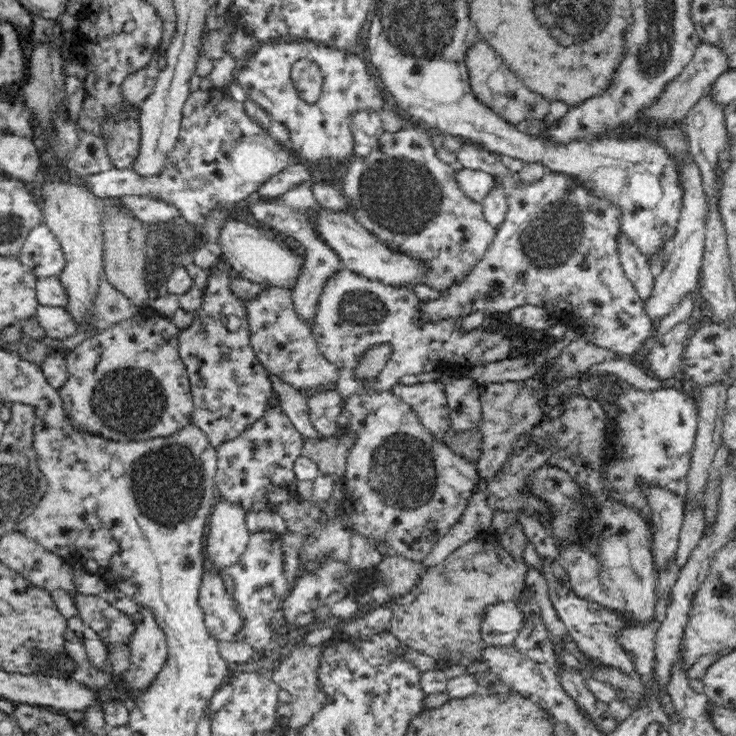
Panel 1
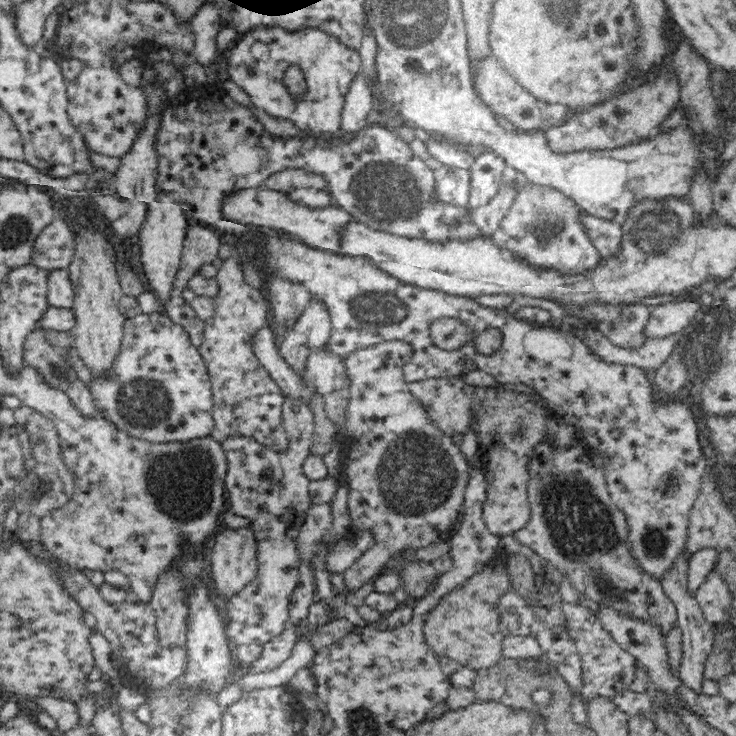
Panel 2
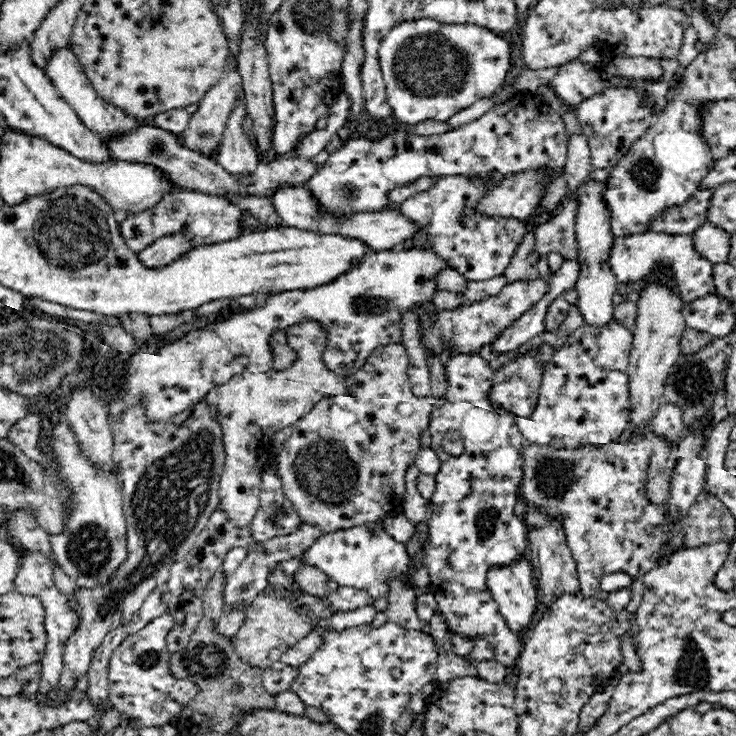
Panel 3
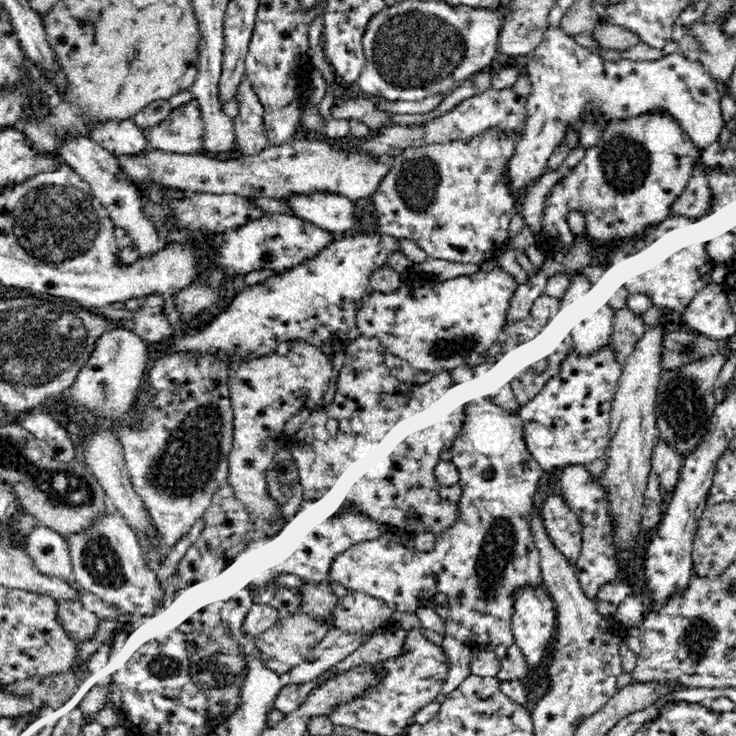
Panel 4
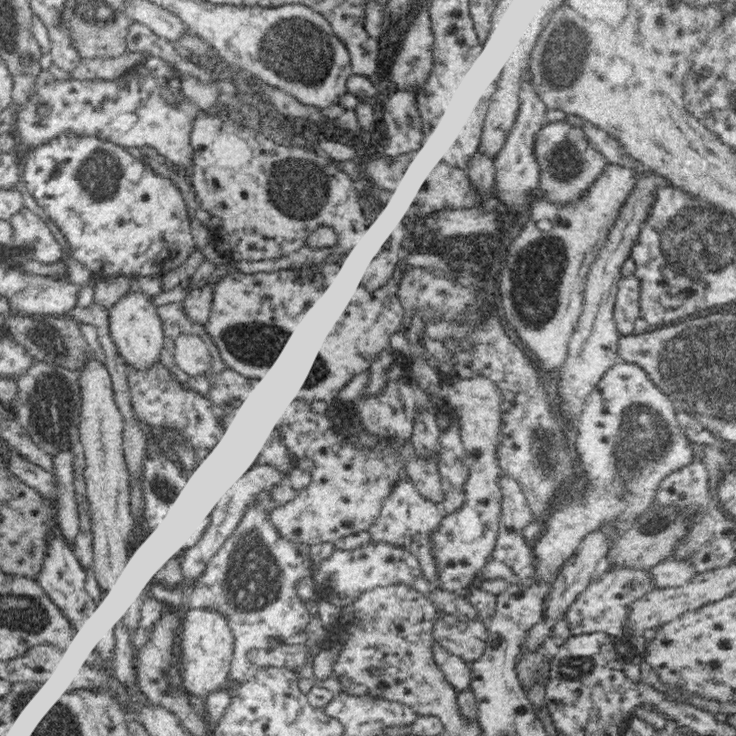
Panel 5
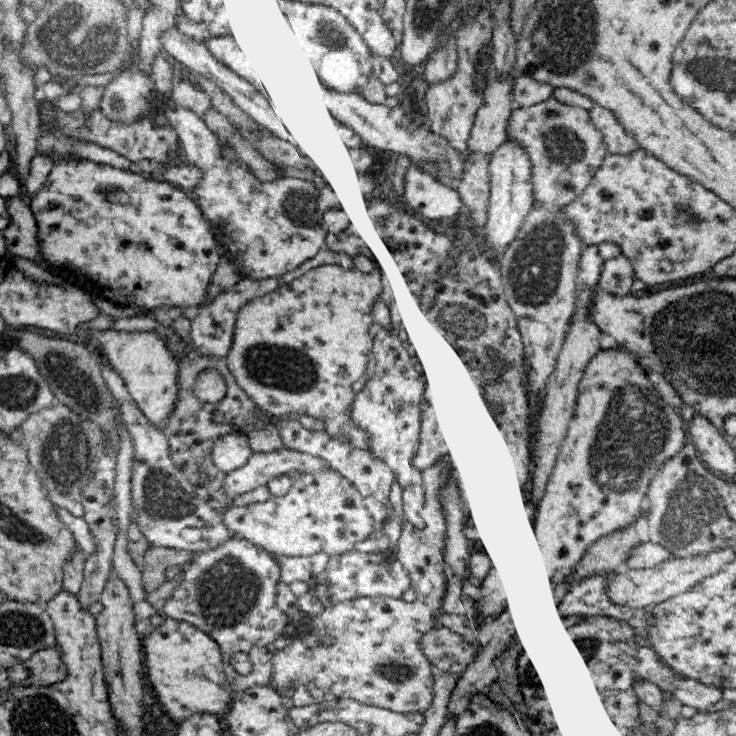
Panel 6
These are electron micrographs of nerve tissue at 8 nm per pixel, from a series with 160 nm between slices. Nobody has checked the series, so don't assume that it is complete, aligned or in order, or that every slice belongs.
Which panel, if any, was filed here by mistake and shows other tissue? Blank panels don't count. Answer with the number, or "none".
none

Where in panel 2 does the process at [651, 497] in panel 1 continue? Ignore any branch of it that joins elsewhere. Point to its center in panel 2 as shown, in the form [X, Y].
[698, 637]

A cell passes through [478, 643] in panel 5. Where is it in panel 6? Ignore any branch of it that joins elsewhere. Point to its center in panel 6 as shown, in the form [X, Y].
[447, 651]

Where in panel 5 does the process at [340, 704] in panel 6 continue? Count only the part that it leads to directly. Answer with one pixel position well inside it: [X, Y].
[363, 719]

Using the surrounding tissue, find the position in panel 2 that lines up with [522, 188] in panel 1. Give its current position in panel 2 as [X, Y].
[509, 186]

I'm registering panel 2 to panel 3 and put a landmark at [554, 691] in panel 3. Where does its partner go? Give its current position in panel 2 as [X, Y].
[185, 695]

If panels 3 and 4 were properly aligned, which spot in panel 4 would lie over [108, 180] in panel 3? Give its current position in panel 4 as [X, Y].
[94, 171]

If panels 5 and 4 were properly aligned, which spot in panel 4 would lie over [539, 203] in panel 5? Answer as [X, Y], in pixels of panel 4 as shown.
[201, 188]

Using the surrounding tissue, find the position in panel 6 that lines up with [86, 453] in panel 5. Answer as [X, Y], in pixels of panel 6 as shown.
[88, 479]

